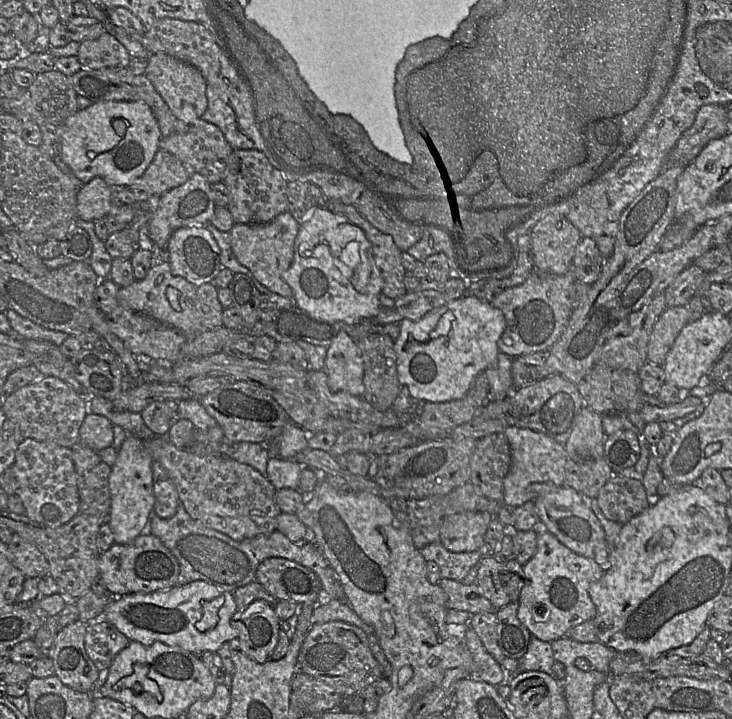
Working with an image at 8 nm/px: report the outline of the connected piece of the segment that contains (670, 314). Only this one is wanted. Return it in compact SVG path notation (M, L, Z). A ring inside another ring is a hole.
M687 306L666 307L651 332L647 361L662 365L677 336L690 321Z

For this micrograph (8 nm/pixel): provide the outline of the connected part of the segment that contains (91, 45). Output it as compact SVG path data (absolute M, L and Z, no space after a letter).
M107 32L97 39L81 42L76 57L82 69L91 70L128 67L131 60L125 46Z

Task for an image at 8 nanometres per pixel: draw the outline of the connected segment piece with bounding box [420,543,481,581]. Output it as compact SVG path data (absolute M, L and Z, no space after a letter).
M432 543L420 549L426 561L438 564L443 578L462 581L469 571L481 560L481 552L450 551L439 543Z

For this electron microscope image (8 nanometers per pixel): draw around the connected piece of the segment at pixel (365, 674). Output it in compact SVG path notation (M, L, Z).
M343 621L313 624L297 656L298 671L332 686L344 696L354 696L383 677L382 667L372 654L368 637L361 628Z

